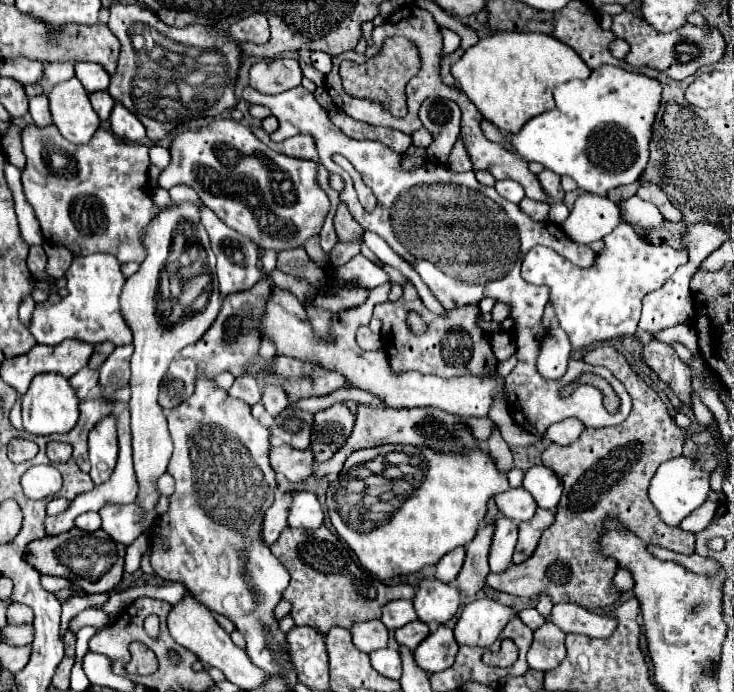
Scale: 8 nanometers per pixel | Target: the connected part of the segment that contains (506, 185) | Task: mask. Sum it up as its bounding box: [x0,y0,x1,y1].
[494,180,524,204]

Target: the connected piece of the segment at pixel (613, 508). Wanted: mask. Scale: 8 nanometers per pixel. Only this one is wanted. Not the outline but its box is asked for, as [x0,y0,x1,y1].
[486,346,694,610]

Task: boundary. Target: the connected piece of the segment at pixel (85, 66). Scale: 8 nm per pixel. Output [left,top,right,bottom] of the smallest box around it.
[76,62,110,92]

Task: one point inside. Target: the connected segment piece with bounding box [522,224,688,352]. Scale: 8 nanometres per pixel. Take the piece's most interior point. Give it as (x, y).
(596, 304)

